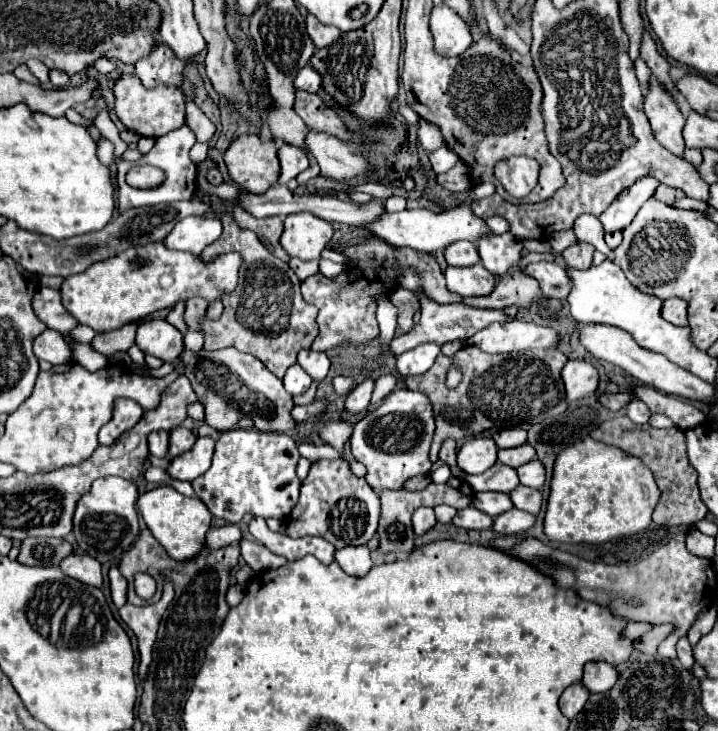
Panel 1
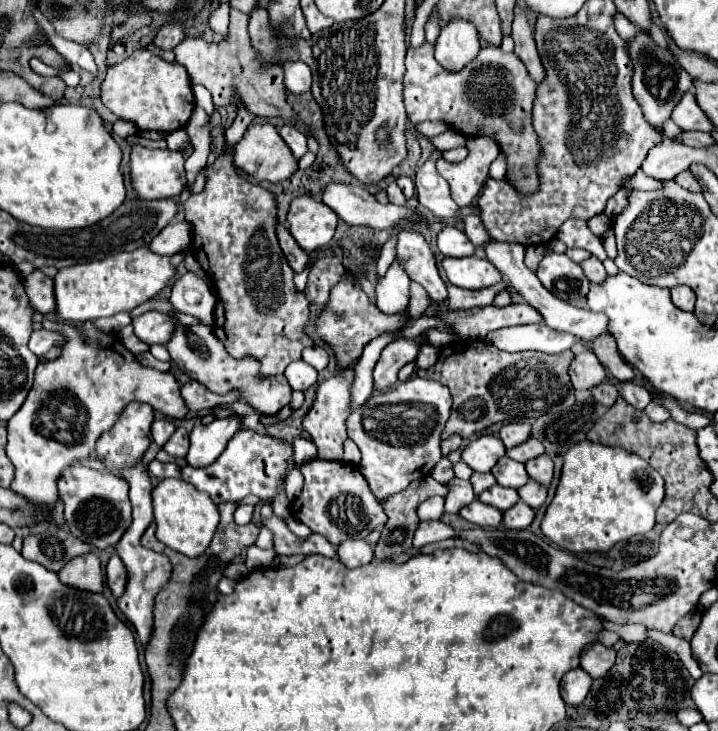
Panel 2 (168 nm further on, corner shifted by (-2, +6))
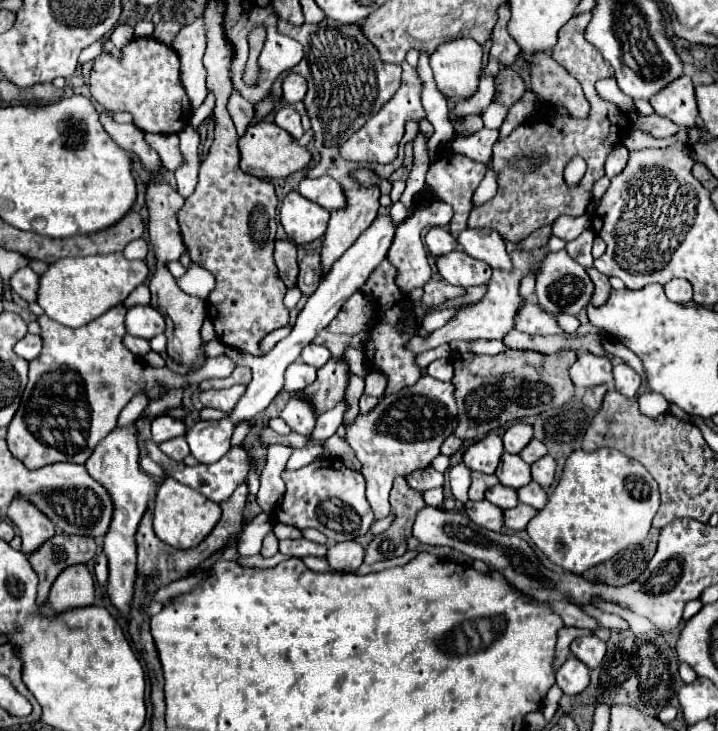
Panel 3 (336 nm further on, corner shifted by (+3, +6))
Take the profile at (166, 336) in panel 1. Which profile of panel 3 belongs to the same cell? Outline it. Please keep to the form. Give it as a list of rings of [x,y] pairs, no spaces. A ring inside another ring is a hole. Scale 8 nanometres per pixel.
[[[136,304],[126,314],[126,330],[132,336],[150,340],[156,334],[164,332],[164,318],[162,314],[158,314],[158,310],[154,310],[154,306]]]

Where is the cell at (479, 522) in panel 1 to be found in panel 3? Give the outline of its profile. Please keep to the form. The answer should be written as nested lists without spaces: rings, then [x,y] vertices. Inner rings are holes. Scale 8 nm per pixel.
[[[480,500],[480,502],[468,502],[466,504],[466,512],[470,516],[472,522],[476,522],[478,526],[482,528],[488,528],[488,530],[494,530],[494,532],[500,532],[502,526],[504,526],[504,520],[502,520],[502,510],[486,500]]]

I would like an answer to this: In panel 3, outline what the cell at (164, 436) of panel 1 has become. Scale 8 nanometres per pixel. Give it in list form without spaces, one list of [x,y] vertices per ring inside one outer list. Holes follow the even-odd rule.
[[[162,414],[152,420],[152,440],[158,444],[176,436],[184,436],[184,434],[186,434],[186,424],[178,418]]]

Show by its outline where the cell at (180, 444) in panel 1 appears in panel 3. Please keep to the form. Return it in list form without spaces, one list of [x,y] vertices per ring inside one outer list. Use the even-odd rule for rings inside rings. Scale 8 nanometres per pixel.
[[[182,436],[182,438],[172,438],[172,440],[168,440],[168,442],[162,442],[162,444],[160,444],[160,450],[162,450],[166,456],[170,456],[172,460],[178,460],[178,462],[184,460],[184,458],[190,454],[184,436]]]

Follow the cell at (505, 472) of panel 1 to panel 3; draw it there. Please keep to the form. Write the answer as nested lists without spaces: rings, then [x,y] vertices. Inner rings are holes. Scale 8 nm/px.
[[[508,452],[502,454],[502,462],[496,470],[496,476],[504,486],[510,486],[510,488],[516,488],[516,490],[526,486],[532,480],[530,464],[522,462],[520,456],[514,456],[514,454],[508,454]]]

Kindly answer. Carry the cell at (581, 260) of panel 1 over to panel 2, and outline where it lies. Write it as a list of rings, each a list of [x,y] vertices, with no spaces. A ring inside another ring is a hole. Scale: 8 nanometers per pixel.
[[[589,256],[589,258],[585,258],[583,262],[579,262],[579,266],[583,268],[585,276],[587,276],[593,284],[603,282],[605,276],[607,276],[607,272],[605,272],[605,268],[603,268],[603,262],[601,262],[597,256]]]

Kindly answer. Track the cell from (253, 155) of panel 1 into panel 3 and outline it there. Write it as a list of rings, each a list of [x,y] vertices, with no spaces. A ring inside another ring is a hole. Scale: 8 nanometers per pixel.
[[[262,120],[252,122],[246,130],[246,134],[240,138],[238,146],[240,146],[240,154],[242,154],[240,168],[256,178],[286,178],[292,172],[306,168],[312,160],[310,150],[300,146],[294,138],[290,138],[290,134],[286,130],[282,130],[274,122],[262,122]]]

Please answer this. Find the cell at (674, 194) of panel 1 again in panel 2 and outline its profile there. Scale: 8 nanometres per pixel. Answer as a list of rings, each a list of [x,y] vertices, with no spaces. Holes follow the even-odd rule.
[[[681,172],[681,174],[677,174],[675,176],[675,182],[679,184],[679,186],[683,186],[683,188],[687,188],[687,190],[691,190],[691,192],[697,192],[699,190],[699,184],[697,184],[697,180],[691,176],[691,172]]]

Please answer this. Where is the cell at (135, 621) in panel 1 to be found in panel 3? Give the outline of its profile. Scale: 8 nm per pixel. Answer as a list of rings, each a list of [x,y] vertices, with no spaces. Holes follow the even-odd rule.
[[[134,426],[114,428],[96,446],[94,454],[86,462],[88,474],[96,482],[106,486],[106,492],[110,494],[110,498],[114,502],[114,518],[110,522],[110,530],[104,536],[104,554],[108,556],[108,568],[110,568],[106,588],[108,588],[108,596],[110,596],[112,604],[122,614],[128,614],[132,594],[134,594],[134,578],[136,578],[136,542],[134,542],[134,534],[136,534],[136,528],[142,520],[142,514],[154,502],[154,496],[152,496],[150,490],[158,488],[156,482],[138,468],[138,454],[140,454],[140,450],[138,450],[138,444],[136,444],[136,428]]]

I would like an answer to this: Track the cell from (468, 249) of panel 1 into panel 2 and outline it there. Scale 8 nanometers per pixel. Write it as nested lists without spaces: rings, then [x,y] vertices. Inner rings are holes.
[[[445,226],[437,238],[437,246],[441,250],[443,256],[471,256],[475,254],[475,246],[473,242],[465,236],[463,230],[455,228],[455,226]]]

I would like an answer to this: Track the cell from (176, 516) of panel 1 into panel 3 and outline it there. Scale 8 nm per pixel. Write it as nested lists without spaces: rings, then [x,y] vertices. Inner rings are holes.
[[[166,478],[160,484],[156,500],[154,500],[154,532],[162,542],[178,550],[194,548],[212,532],[218,520],[220,520],[220,506],[210,502],[206,496],[198,494],[196,490],[172,478]]]

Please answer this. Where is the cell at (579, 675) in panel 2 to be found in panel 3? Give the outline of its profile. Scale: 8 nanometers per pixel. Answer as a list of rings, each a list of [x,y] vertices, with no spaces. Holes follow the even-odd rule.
[[[570,656],[560,670],[556,672],[556,684],[564,690],[564,694],[578,694],[590,682],[590,670],[574,656]]]

